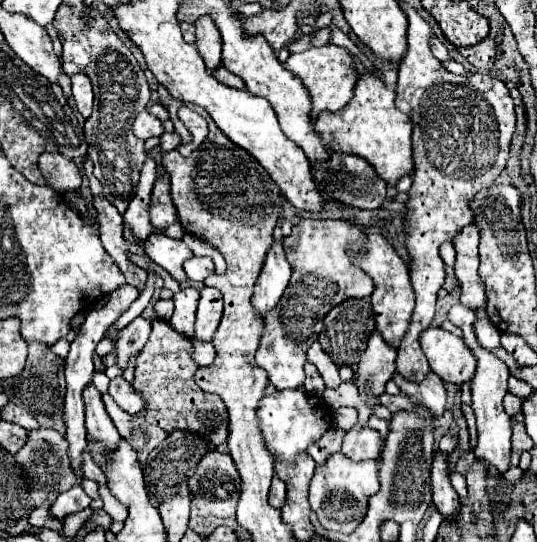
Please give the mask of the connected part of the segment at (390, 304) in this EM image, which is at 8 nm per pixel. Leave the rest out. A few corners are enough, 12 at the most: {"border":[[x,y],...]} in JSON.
{"border":[[365,228],[355,260],[377,290],[377,330],[399,348],[415,294],[409,270],[381,236]]}

